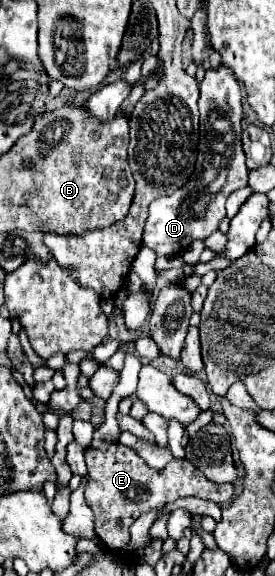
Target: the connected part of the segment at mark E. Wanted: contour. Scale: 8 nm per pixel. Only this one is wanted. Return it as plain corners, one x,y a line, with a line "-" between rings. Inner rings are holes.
112,443
106,453
90,449
86,453
90,483
84,491
84,499
88,507
94,511
94,531
100,537
104,549
108,551
124,551
130,543
128,527
146,511
154,507
164,507
180,497
202,497
210,499
218,505
224,505
232,499
234,487
232,485
216,485
208,481
204,475
196,475
196,467
190,461
170,461
164,471
150,469
132,449
124,447
122,443
-
122,519
122,527
116,527
116,521

